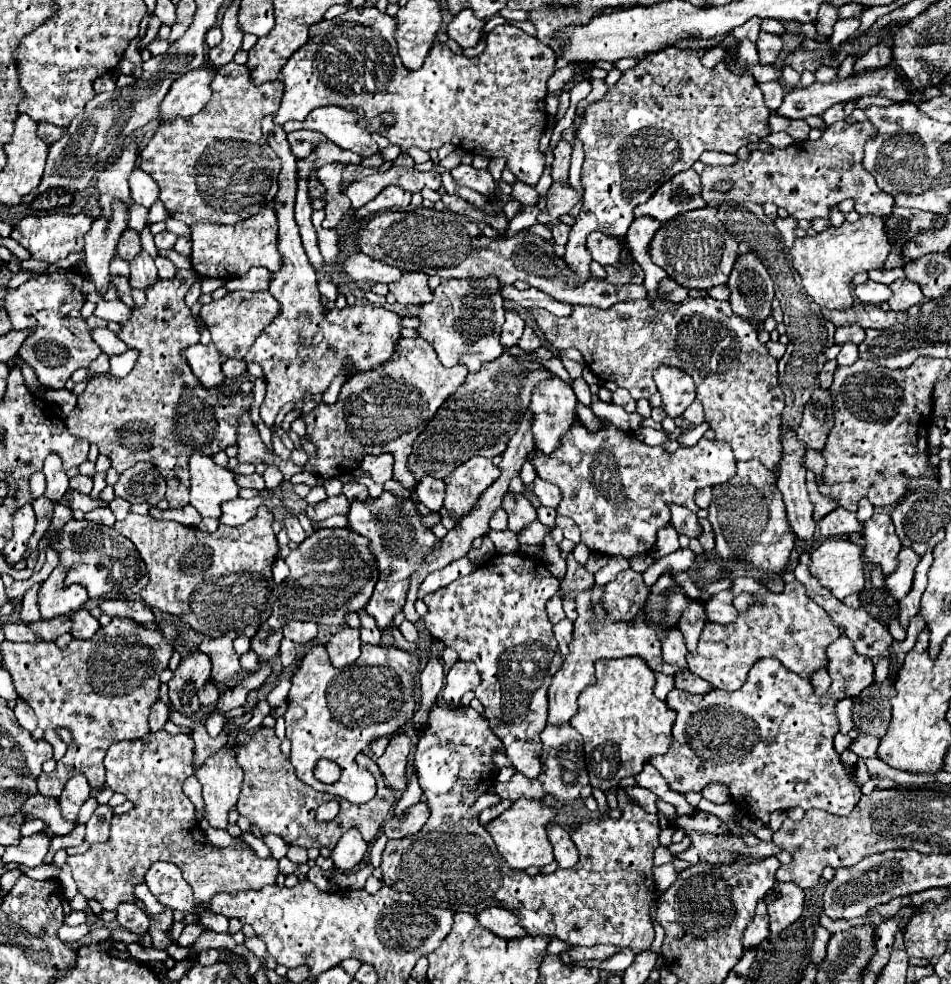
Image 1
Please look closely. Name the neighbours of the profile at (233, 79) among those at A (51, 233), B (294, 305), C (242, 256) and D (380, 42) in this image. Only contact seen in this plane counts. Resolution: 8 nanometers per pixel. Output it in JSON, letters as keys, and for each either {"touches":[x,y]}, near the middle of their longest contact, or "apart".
{"A":"apart","B":{"touches":[274,152]},"C":{"touches":[231,224]},"D":{"touches":[282,95]}}

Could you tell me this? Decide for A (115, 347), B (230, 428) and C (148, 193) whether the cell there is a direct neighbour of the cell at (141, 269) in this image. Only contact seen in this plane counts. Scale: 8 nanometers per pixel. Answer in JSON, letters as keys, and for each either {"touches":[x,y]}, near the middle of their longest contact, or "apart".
{"A":"apart","B":{"touches":[152,284]},"C":"apart"}

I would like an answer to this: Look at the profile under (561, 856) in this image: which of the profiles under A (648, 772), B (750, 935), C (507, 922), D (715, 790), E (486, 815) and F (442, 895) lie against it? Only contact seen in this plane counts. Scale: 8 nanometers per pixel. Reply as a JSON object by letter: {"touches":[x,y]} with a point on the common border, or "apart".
{"A":"apart","B":"apart","C":"apart","D":"apart","E":"apart","F":{"touches":[577,853]}}

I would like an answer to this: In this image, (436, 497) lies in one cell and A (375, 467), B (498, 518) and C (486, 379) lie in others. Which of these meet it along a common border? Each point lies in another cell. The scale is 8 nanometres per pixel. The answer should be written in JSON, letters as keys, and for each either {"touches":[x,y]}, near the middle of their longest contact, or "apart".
{"A":"apart","B":"apart","C":{"touches":[432,476]}}

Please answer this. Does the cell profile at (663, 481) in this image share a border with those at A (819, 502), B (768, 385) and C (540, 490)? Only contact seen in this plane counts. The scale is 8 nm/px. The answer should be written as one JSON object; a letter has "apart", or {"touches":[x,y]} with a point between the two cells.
{"A":"apart","B":{"touches":[729,445]},"C":{"touches":[555,485]}}

